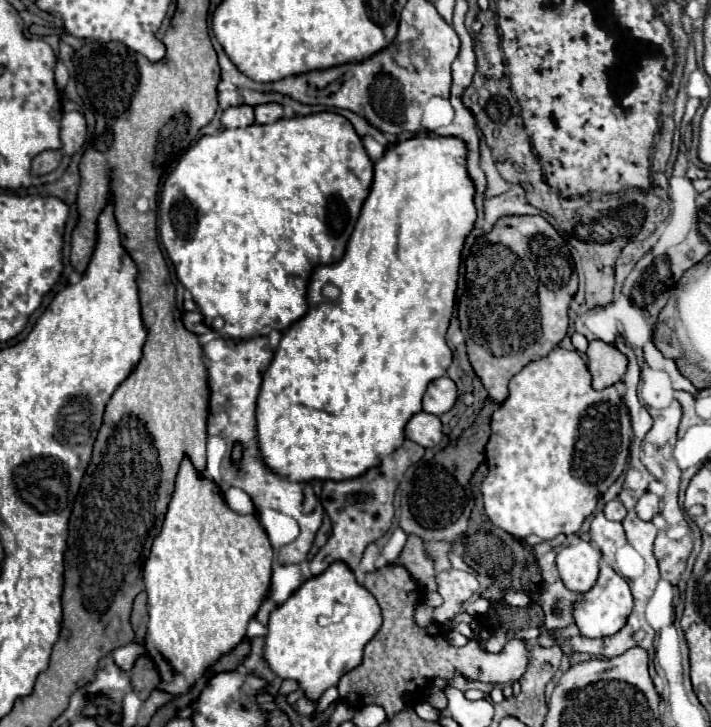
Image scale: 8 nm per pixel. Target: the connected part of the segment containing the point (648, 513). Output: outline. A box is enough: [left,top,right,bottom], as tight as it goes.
[637,492,661,520]

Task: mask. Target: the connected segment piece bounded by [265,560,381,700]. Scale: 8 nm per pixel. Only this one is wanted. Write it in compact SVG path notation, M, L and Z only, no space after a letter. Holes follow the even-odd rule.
M337 560L333 562L325 572L305 580L281 606L277 606L271 612L269 618L269 632L265 636L265 660L269 662L271 670L281 676L283 680L293 678L299 682L299 688L311 698L311 700L319 700L321 694L329 688L335 686L341 678L341 674L345 674L345 670L351 670L353 666L357 666L357 662L361 662L361 650L365 646L365 642L369 642L369 638L373 638L373 634L377 634L381 626L381 610L377 606L377 600L373 598L373 594L355 580L353 570ZM321 598L323 600L337 600L341 604L349 606L347 616L341 622L329 624L329 626L319 626L317 624L317 616L323 614L323 606L321 606Z

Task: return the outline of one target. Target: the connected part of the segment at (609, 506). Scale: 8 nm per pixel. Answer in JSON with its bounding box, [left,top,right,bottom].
[603,498,625,520]

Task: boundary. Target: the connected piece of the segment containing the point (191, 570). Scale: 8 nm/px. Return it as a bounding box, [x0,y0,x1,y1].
[143,456,273,694]

